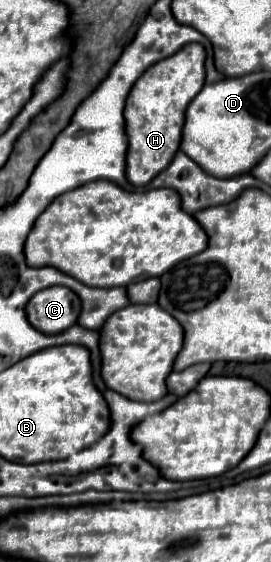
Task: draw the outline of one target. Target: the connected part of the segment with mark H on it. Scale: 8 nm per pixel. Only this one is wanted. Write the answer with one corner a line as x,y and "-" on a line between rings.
200,43
184,45
174,55
150,65
132,85
124,109
128,135
126,179
132,185
148,185
160,171
164,171
164,167
170,165
178,151
186,107
204,85
204,57
206,53

